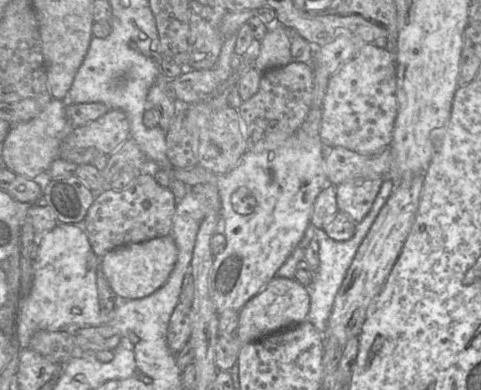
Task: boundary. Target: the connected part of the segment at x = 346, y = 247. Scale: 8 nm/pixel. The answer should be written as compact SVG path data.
M384 179L372 207L367 215L360 222L356 223L355 233L350 239L346 241L336 241L328 237L324 230L318 228L315 230L315 239L319 242L320 265L318 270L314 273L313 282L307 287L311 298L310 312L307 320L322 334L324 334L328 328L328 322L336 295L354 256L393 189L394 182L391 179Z

